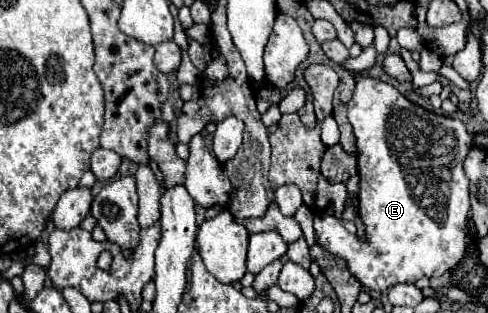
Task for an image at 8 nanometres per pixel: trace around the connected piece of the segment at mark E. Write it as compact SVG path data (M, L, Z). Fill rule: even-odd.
M358 77L356 87L354 87L354 97L352 105L348 105L348 119L354 127L356 135L356 147L358 147L358 177L360 177L360 191L358 191L358 217L366 227L366 239L358 239L356 235L337 234L337 218L328 214L317 212L314 215L314 231L316 231L316 243L328 251L332 257L340 257L346 261L348 271L362 283L364 289L368 291L384 291L390 289L392 285L398 283L416 283L420 277L440 277L448 269L452 269L466 253L466 225L468 225L468 213L470 211L470 181L462 169L462 163L472 147L472 137L466 131L466 125L458 117L446 117L446 115L436 115L432 111L426 111L424 107L408 101L394 85L384 83L380 79L372 77Z

